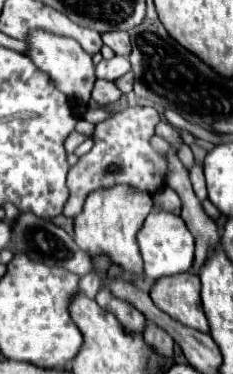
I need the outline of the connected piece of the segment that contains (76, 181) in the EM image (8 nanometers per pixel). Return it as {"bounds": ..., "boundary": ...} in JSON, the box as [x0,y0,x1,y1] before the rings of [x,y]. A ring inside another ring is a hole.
{"bounds":[62,107,164,217],"boundary":[[[130,107],[130,109],[120,111],[120,115],[114,115],[112,119],[98,123],[92,137],[94,139],[92,151],[80,157],[80,161],[68,171],[66,185],[68,185],[70,197],[64,203],[62,215],[74,217],[76,213],[80,213],[80,207],[84,205],[86,195],[100,187],[128,183],[148,193],[162,187],[164,185],[164,159],[160,159],[160,155],[156,155],[156,151],[148,143],[150,137],[154,135],[154,127],[158,121],[160,121],[160,115],[154,107]]]}

